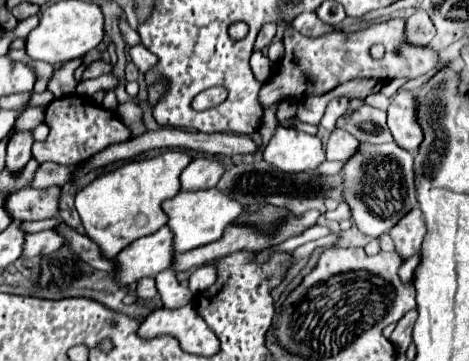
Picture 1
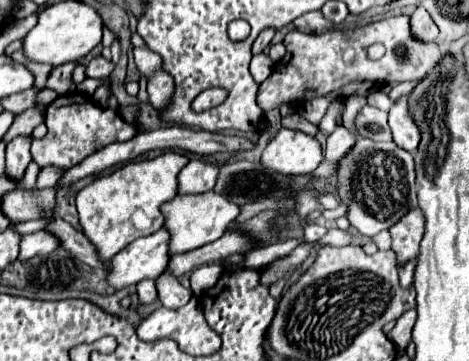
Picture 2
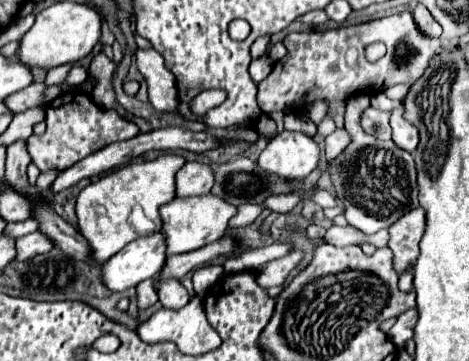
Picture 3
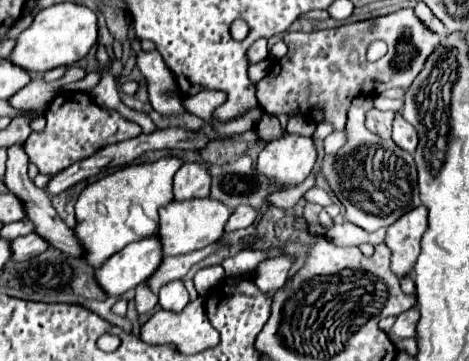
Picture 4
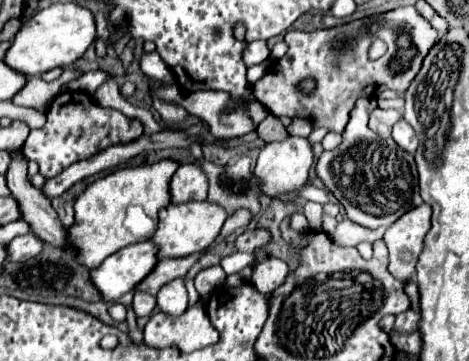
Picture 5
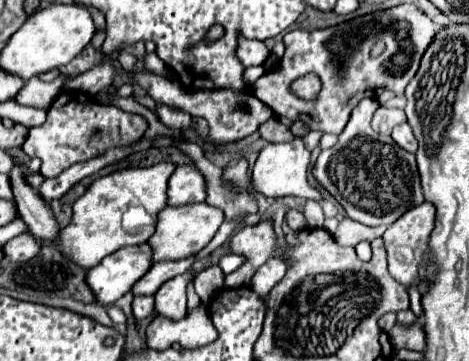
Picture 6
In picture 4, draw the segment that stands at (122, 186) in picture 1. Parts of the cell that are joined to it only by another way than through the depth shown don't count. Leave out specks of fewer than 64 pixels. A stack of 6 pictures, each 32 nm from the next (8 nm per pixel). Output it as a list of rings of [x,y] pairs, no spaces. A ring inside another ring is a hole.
[[[164,156],[148,164],[130,164],[88,184],[80,192],[74,207],[77,222],[74,232],[84,244],[84,260],[90,266],[100,268],[126,244],[158,232],[158,208],[174,200],[172,180],[182,164],[176,156]]]

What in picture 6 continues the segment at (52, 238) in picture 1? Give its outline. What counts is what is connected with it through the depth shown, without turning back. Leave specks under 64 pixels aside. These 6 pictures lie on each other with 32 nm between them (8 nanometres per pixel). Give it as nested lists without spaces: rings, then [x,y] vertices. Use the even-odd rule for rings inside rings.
[[[22,234],[4,244],[4,258],[8,262],[26,262],[40,252],[40,242],[32,234]]]

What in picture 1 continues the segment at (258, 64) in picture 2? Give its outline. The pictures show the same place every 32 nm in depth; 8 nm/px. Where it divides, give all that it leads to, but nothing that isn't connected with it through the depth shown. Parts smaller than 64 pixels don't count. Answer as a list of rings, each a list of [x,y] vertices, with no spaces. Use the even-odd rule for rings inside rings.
[[[254,52],[250,56],[250,66],[252,66],[252,72],[254,76],[260,80],[260,82],[266,82],[272,78],[272,62],[270,58],[266,58],[262,52]]]

